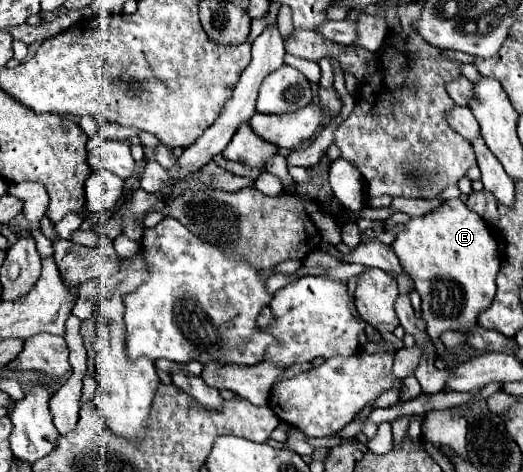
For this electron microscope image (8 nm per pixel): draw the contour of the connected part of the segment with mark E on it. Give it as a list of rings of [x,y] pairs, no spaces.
[[[461,199],[445,201],[429,215],[413,217],[409,223],[405,223],[405,231],[401,231],[393,241],[393,249],[401,267],[413,279],[415,289],[421,295],[421,317],[425,319],[425,331],[433,341],[437,341],[443,331],[465,331],[467,327],[475,325],[477,315],[491,305],[495,297],[495,277],[501,265],[497,243],[485,221],[475,211],[467,209]]]

